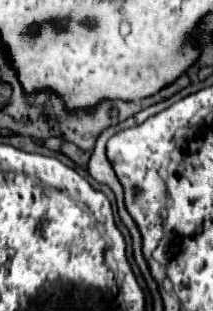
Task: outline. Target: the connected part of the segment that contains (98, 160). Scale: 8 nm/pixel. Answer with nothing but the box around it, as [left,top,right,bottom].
[89,117,135,207]

